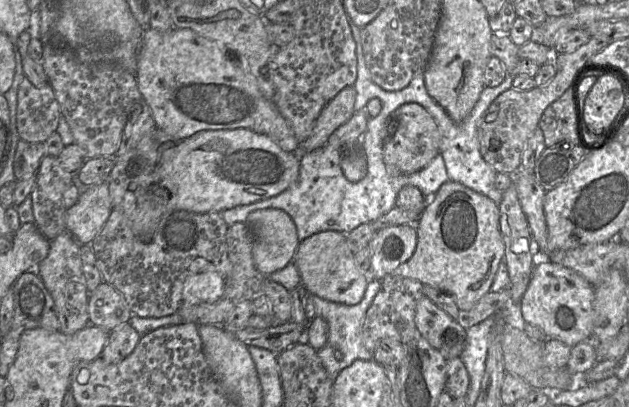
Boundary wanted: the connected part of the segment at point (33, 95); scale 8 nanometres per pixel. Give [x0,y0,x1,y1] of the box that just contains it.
[16,77,62,143]

